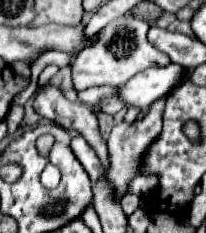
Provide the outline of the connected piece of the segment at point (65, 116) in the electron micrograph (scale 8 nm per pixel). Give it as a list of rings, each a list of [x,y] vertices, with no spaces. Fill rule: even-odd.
[[[45,84],[37,90],[35,102],[33,102],[33,110],[47,118],[53,120],[55,124],[63,126],[63,128],[71,128],[81,132],[81,136],[95,148],[95,152],[99,154],[101,162],[105,168],[109,168],[109,154],[107,154],[107,142],[101,138],[99,128],[97,128],[97,118],[91,106],[83,106],[79,102],[69,102],[63,92],[53,86],[53,84]]]

